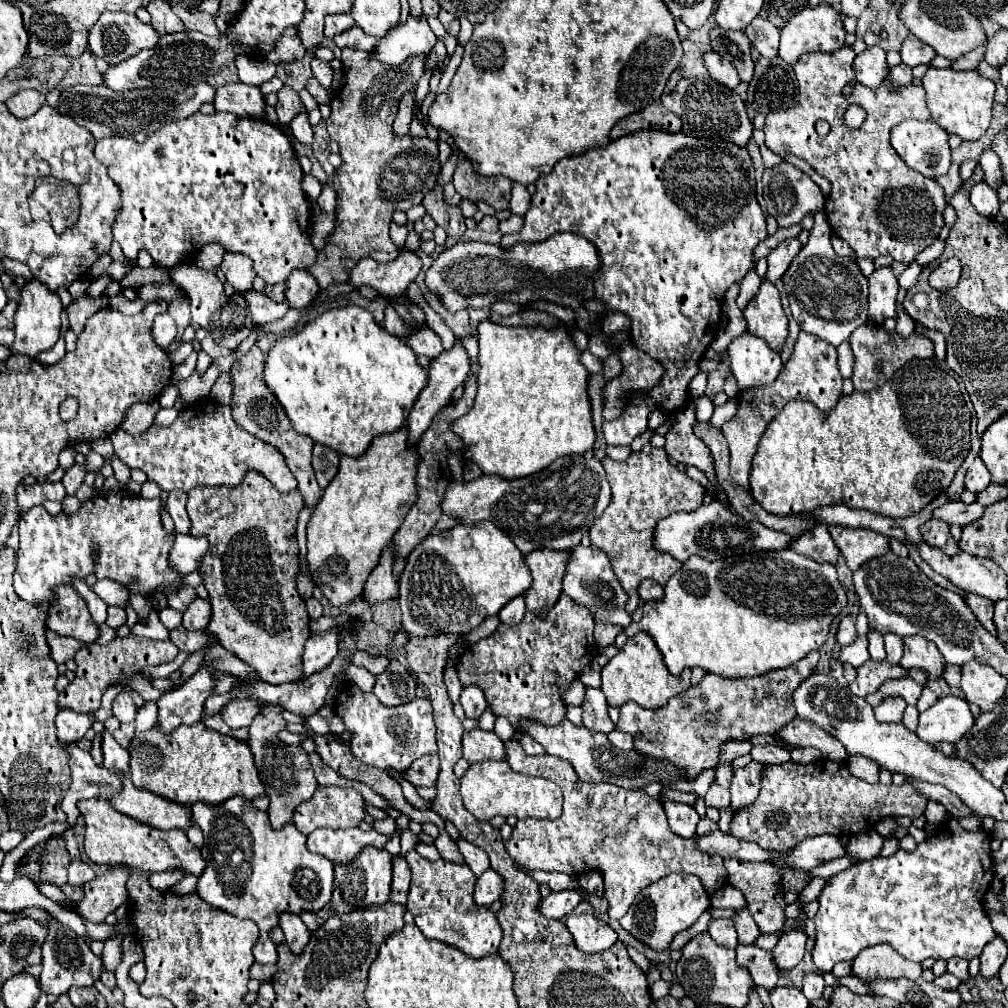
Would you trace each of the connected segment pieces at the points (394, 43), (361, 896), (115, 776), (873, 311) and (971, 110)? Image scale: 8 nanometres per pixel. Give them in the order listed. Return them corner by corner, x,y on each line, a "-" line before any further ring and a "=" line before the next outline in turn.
408,16
404,24
398,24
388,32
388,36
380,38
374,54
384,64
400,64
400,56
414,56
414,54
428,54
436,44
436,36
430,30
426,16
422,20
414,20
=
364,848
350,864
334,864
334,892
330,904
322,908
320,912
304,912
300,918
310,930
316,930
324,924
326,914
346,914
354,908
366,908
366,906
378,906
386,904
390,896
390,884
392,884
392,854
380,848
=
70,744
70,770
72,770
72,784
66,790
61,801
61,809
66,813
66,822
51,822
40,830
42,840
46,841
50,835
60,835
68,826
74,827
80,812
77,802
90,798
108,798
114,792
120,792
120,778
122,772
110,772
104,766
98,766
90,752
=
880,268
874,270
868,276
868,284
870,284
870,294
868,294
868,316
870,322
880,326
886,318
894,318
896,316
896,294
898,294
898,280
892,274
890,268
=
928,68
922,86
926,90
926,102
930,116
936,124
940,124
946,132
958,134
962,140
978,140
992,118
994,104
994,82
986,80
978,74
978,70
956,72
952,68

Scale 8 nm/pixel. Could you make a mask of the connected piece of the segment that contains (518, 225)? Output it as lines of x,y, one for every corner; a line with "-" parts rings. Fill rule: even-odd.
512,216
504,222
500,222
500,232
502,234
514,234
514,232
520,232
522,230
522,224
524,224
524,218
522,216

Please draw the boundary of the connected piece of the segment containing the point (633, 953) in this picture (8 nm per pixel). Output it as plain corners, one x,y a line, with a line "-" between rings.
627,946
627,951
629,956
632,960
640,967
642,968
642,971
647,974
651,968
650,963
648,959
640,952
638,952
636,949
634,949
631,946

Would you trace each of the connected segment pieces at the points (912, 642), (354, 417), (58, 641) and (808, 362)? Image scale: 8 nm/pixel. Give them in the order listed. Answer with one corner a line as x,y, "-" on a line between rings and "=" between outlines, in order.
904,636
904,656
900,660
902,668
920,668
926,670
930,680
936,680
942,676
944,670
944,658
938,652
936,644
922,638
922,636
=
342,306
326,310
298,334
276,340
266,354
262,378
300,434
308,434
314,442
320,442
338,454
358,458
378,434
394,432
404,426
410,408
426,386
428,374
418,366
412,348
376,324
368,310
360,306
=
48,630
46,638
48,638
48,644
52,648
52,659
56,664
63,664
69,659
73,659
76,652
84,646
83,642
71,637
58,636
52,630
=
800,332
796,338
796,344
794,344
794,350
792,350
788,362
784,364
782,372
778,374
778,378
768,386
748,388
746,392
742,392
738,396
738,412
736,412
734,420
730,420
722,426
724,438
730,448
732,480
736,484
740,484
744,490
750,490
750,482
748,482
750,464
758,450
762,432
766,430
770,420
774,420
774,416
778,416
778,412
786,406
788,400
792,400
792,398
808,400
814,406
818,406
820,410
828,412
838,404
840,396
842,396
842,374
838,370
836,348
832,344
826,344
824,340
818,340
806,332

